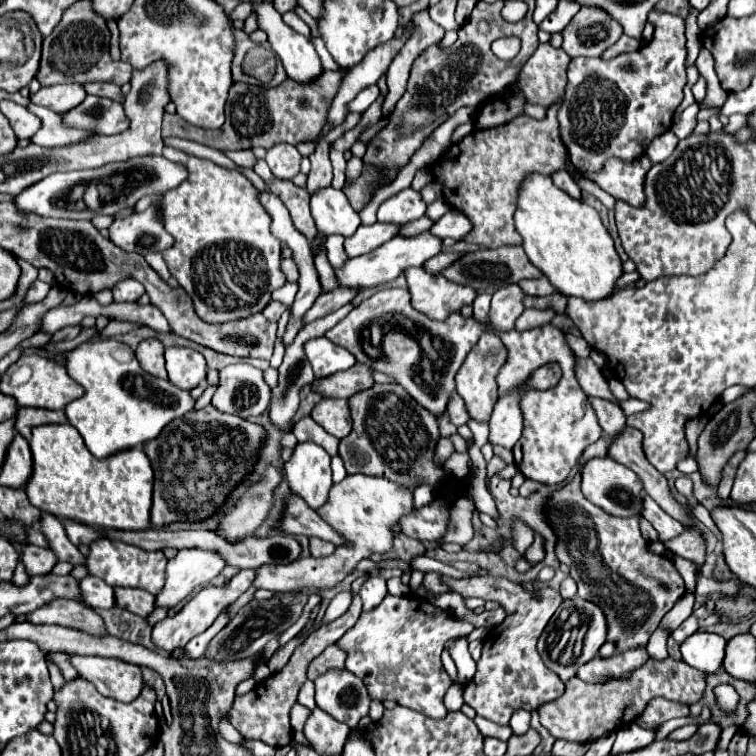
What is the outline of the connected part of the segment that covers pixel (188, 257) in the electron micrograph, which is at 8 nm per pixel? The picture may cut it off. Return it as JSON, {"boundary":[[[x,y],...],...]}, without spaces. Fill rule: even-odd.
{"boundary":[[[165,147],[163,157],[175,163],[183,163],[189,169],[189,179],[183,181],[179,189],[165,193],[159,203],[165,229],[175,239],[175,245],[163,251],[163,259],[171,275],[193,299],[195,313],[205,323],[229,323],[261,313],[269,305],[271,293],[283,287],[287,279],[281,269],[281,241],[269,231],[271,215],[263,209],[259,191],[241,171],[219,167],[209,159],[199,159],[173,147]]]}

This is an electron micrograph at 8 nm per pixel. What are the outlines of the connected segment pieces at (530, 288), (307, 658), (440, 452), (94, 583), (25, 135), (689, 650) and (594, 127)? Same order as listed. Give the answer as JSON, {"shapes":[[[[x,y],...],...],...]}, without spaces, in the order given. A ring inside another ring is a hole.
{"shapes":[[[[541,277],[541,279],[527,279],[527,281],[519,281],[517,283],[525,295],[535,295],[535,297],[543,297],[543,295],[551,295],[555,289],[551,287],[551,283]]],[[[353,595],[353,603],[347,609],[347,613],[343,613],[339,619],[335,619],[331,623],[325,623],[321,629],[317,629],[303,645],[299,645],[299,649],[295,649],[293,657],[279,673],[273,673],[271,677],[267,677],[263,683],[259,683],[247,695],[235,697],[235,703],[231,709],[231,725],[245,739],[259,739],[265,743],[291,743],[289,711],[291,711],[291,705],[297,701],[297,693],[299,693],[301,685],[307,681],[309,663],[317,655],[321,655],[329,645],[333,645],[351,625],[355,625],[355,621],[359,619],[359,613],[361,613],[361,599],[357,595]]],[[[439,439],[439,445],[437,445],[437,453],[435,453],[435,461],[439,461],[441,465],[443,465],[443,461],[451,455],[455,451],[455,447],[453,447],[453,443],[451,443],[451,439]]],[[[89,575],[81,581],[81,589],[83,589],[83,597],[87,605],[91,605],[93,609],[113,609],[115,607],[115,591],[103,579]]],[[[1,101],[1,111],[9,119],[9,123],[19,139],[31,139],[39,131],[41,121],[29,109],[25,109],[13,101]]],[[[697,631],[681,643],[683,661],[703,673],[715,673],[723,665],[725,643],[721,635]]],[[[659,9],[649,13],[649,21],[655,27],[655,35],[639,51],[611,61],[575,57],[567,69],[565,99],[557,119],[569,159],[579,171],[599,171],[607,157],[641,157],[649,143],[673,123],[673,113],[683,101],[683,87],[687,83],[685,21]]]]}

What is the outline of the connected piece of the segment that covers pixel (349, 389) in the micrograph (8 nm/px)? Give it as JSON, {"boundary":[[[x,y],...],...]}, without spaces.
{"boundary":[[[359,363],[351,371],[335,373],[335,377],[325,377],[323,381],[315,381],[313,389],[321,393],[321,397],[341,397],[349,399],[351,395],[373,387],[373,369]]]}

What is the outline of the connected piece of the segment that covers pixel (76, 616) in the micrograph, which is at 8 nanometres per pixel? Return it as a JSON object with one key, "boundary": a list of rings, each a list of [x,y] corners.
{"boundary":[[[51,601],[47,609],[37,609],[35,613],[27,615],[31,623],[45,623],[45,625],[63,625],[69,629],[83,631],[91,637],[105,637],[107,629],[103,619],[89,607],[83,607],[73,601]]]}

